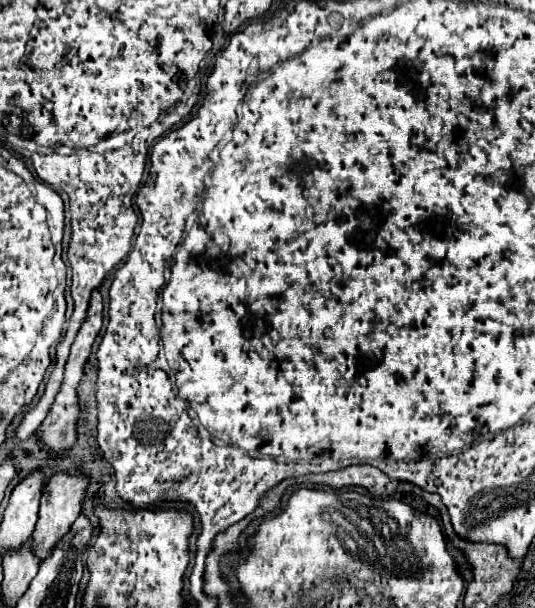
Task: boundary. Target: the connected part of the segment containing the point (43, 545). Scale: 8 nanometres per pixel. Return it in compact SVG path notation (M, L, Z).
M57 472L49 480L49 484L43 488L41 506L39 506L39 520L37 520L37 526L33 532L33 540L31 540L31 550L35 556L39 556L39 562L43 562L55 550L55 544L59 544L59 540L69 532L75 518L81 514L81 502L85 498L87 484L89 484L87 476Z

